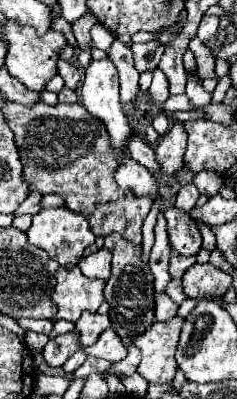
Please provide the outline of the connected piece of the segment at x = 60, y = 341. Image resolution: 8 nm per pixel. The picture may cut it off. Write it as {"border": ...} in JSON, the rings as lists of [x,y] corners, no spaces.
{"border":[[[70,331],[70,333],[62,333],[62,335],[56,335],[54,339],[50,339],[42,351],[44,355],[44,361],[50,365],[50,367],[60,367],[64,365],[64,361],[68,357],[72,357],[76,351],[80,349],[80,335],[78,331]]]}

